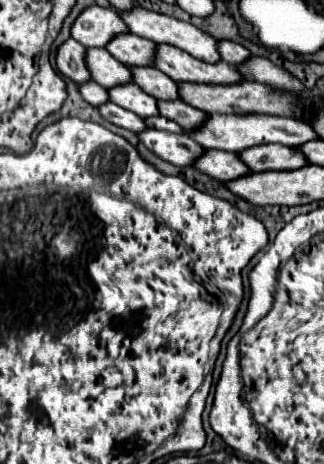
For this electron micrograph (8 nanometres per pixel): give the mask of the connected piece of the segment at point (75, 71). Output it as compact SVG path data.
M69 37L57 49L57 69L75 83L89 81L89 71L85 67L85 47Z

